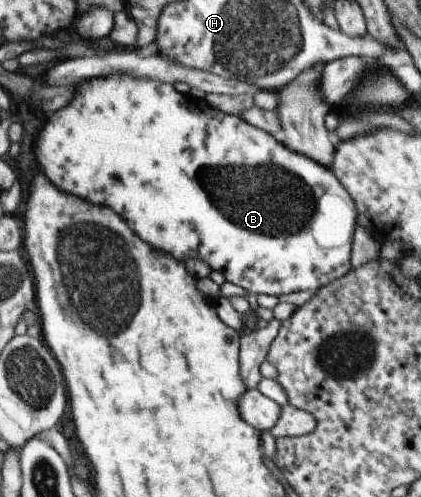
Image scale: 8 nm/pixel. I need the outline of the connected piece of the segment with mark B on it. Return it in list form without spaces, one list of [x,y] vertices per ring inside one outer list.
[[[110,76],[110,78],[94,78],[84,84],[80,84],[76,98],[66,108],[54,112],[48,118],[48,124],[38,136],[38,150],[36,158],[38,164],[42,162],[44,174],[54,180],[58,188],[64,192],[70,192],[74,196],[86,198],[90,194],[90,202],[102,204],[112,208],[118,216],[124,216],[128,224],[132,224],[132,230],[138,232],[138,236],[152,244],[154,248],[160,248],[178,260],[184,258],[202,259],[213,271],[224,274],[228,282],[232,282],[248,290],[252,294],[265,294],[279,297],[281,294],[292,294],[302,290],[318,290],[340,277],[350,270],[350,254],[352,250],[353,236],[356,232],[356,218],[358,211],[356,203],[334,172],[326,168],[324,164],[314,162],[312,158],[304,154],[296,154],[284,146],[282,140],[277,140],[262,128],[252,126],[250,122],[242,120],[239,116],[229,115],[207,104],[203,95],[178,94],[170,84],[160,84],[156,80],[136,80],[130,76]]]

